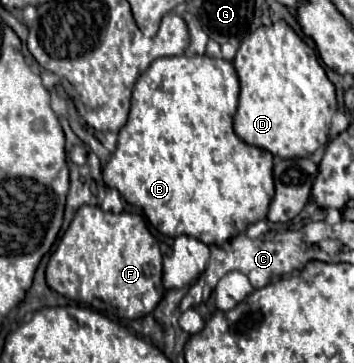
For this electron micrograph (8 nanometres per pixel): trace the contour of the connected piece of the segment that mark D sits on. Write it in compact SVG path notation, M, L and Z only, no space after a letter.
M276 21L270 27L260 27L254 33L246 35L232 65L240 79L240 101L234 115L234 131L242 141L284 159L310 157L320 145L326 143L332 115L338 109L336 91L326 77L316 51L286 21Z

